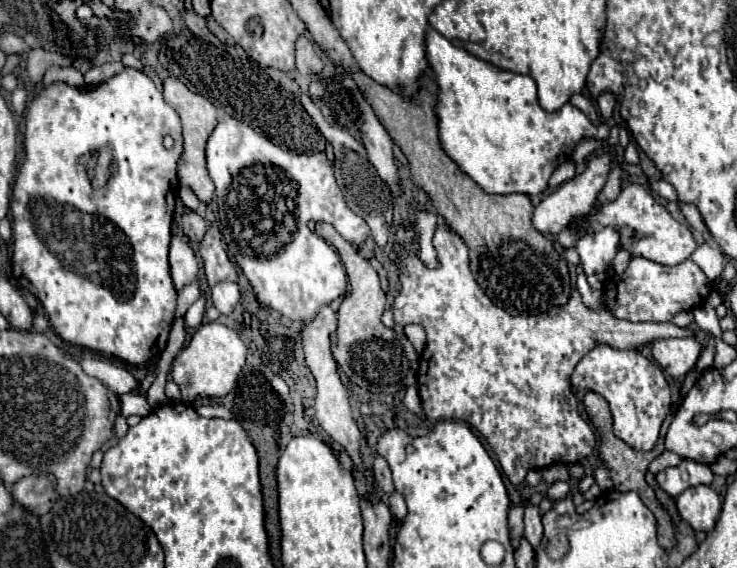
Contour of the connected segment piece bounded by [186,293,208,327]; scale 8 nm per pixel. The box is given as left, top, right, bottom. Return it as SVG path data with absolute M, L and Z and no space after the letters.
M202 293L200 295L200 299L188 309L188 313L186 313L186 325L188 327L198 327L200 323L202 323L202 317L204 317L204 309L206 309L206 295Z

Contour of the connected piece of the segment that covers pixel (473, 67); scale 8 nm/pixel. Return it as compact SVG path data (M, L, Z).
M432 27L426 31L426 51L440 87L438 131L442 147L486 193L542 193L554 169L572 157L574 147L582 139L598 137L600 133L570 103L554 113L544 111L536 101L532 77L498 69L454 47Z

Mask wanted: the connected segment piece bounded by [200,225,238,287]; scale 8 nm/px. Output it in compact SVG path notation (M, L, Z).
M216 225L208 227L208 231L200 243L200 255L204 261L204 273L206 273L210 287L220 281L236 281L238 279L236 269L226 255L222 235Z

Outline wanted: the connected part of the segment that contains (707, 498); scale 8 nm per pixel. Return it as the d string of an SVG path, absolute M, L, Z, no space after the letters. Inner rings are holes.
M698 485L686 489L678 499L676 507L680 517L694 529L694 531L710 531L720 513L720 497L710 485Z

